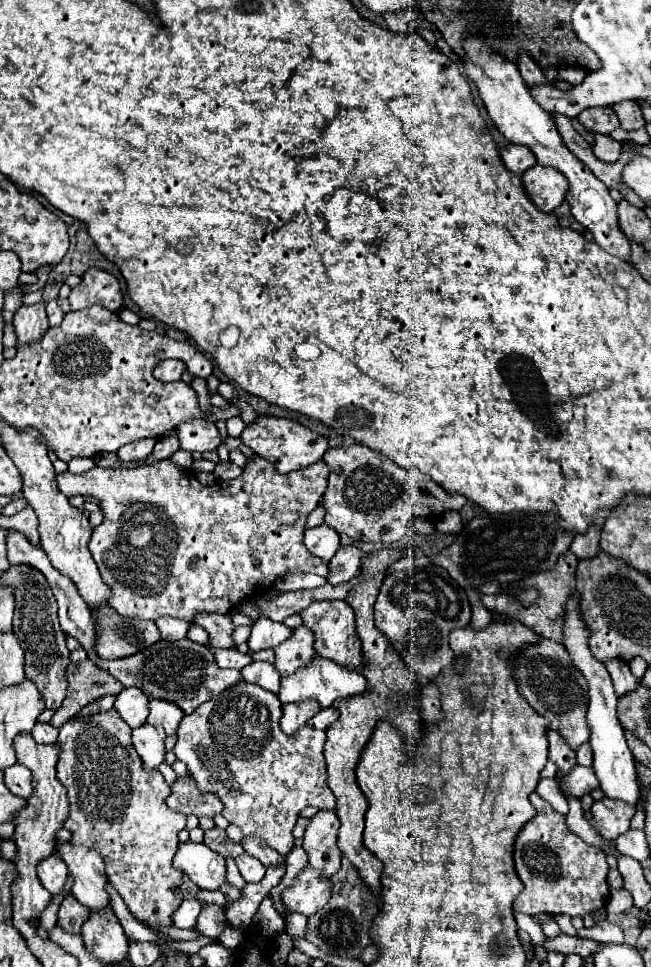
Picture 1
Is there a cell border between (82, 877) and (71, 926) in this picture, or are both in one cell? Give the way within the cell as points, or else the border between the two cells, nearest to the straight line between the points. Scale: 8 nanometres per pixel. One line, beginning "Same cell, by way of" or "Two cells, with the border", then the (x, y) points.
Two cells, with the border (71, 894), (74, 895), (74, 898), (77, 898), (77, 901), (79, 903), (82, 903), (82, 906), (89, 908), (90, 912)

